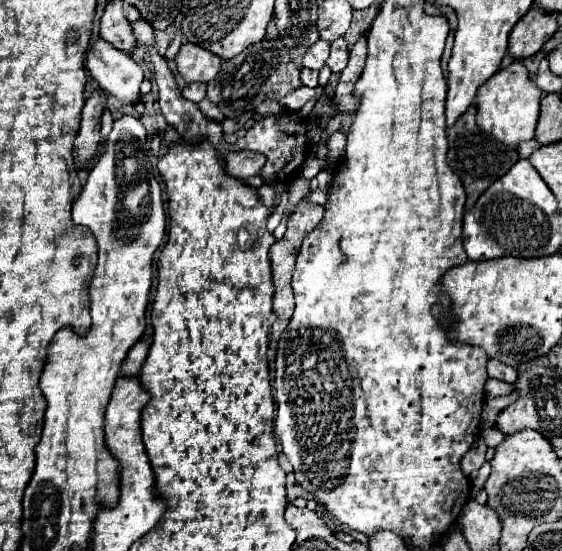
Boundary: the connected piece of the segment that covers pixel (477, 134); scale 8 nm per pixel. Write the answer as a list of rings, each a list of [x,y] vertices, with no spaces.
[[[469,107],[467,115],[459,119],[459,123],[451,129],[447,129],[447,139],[449,139],[449,153],[447,159],[453,167],[453,171],[461,177],[465,191],[467,191],[467,203],[465,209],[471,209],[473,203],[479,199],[479,195],[501,175],[505,175],[517,161],[519,161],[519,151],[517,147],[503,145],[497,139],[493,139],[489,133],[477,127],[475,123],[475,107]]]

